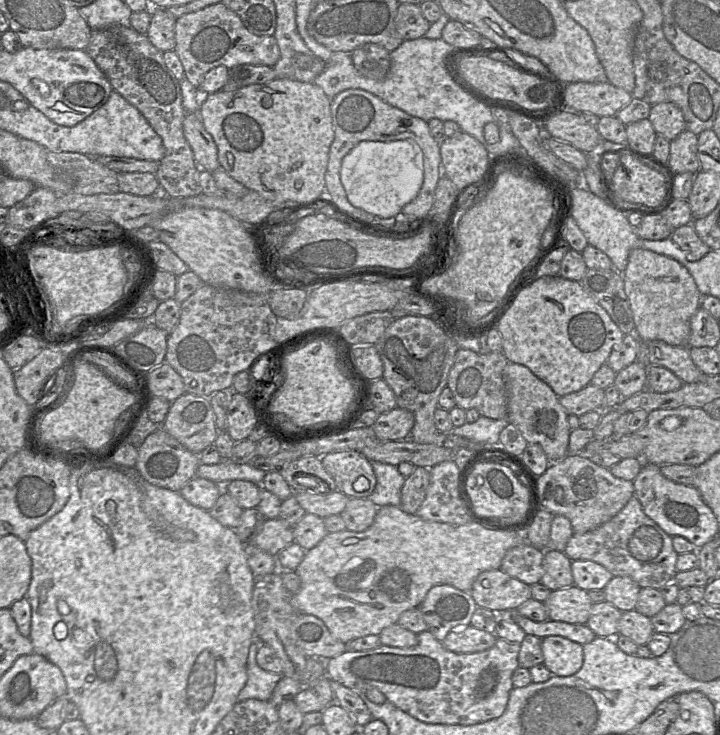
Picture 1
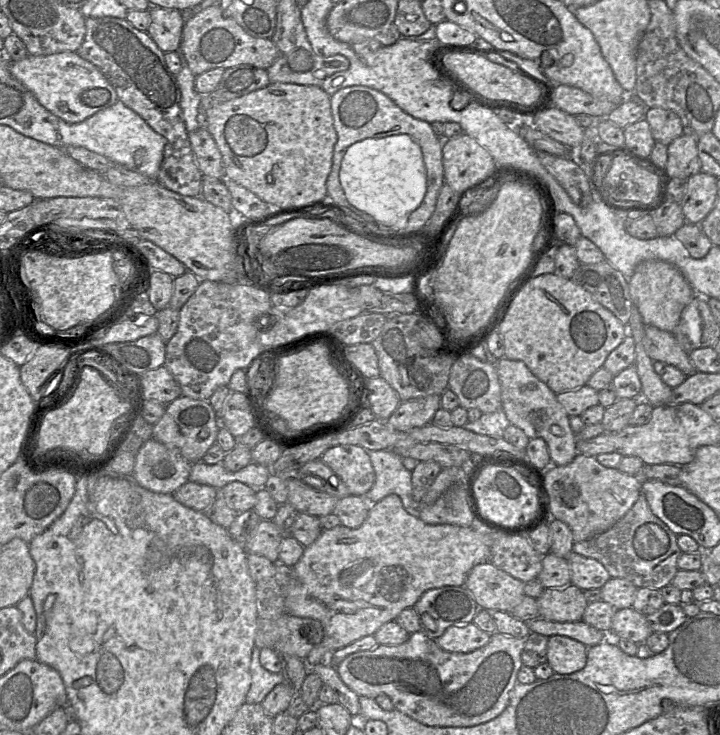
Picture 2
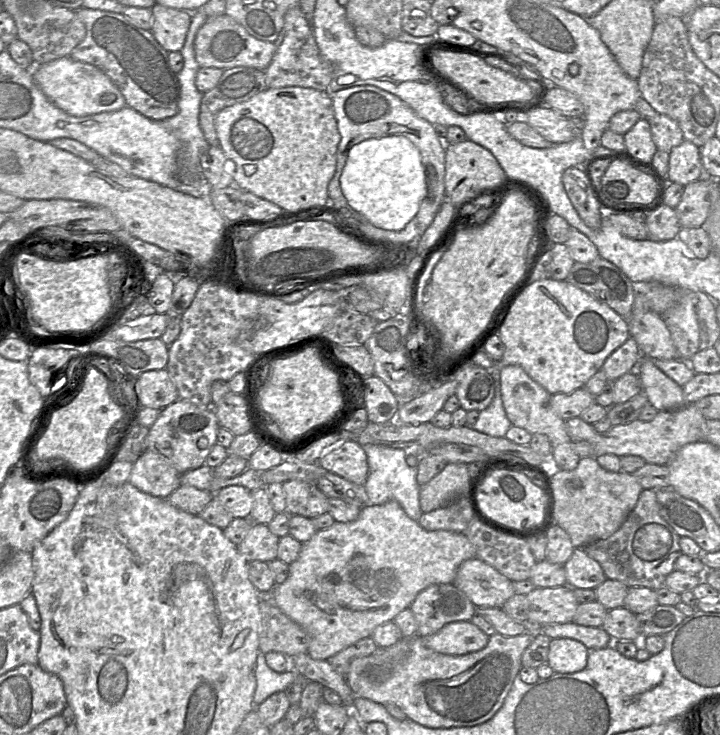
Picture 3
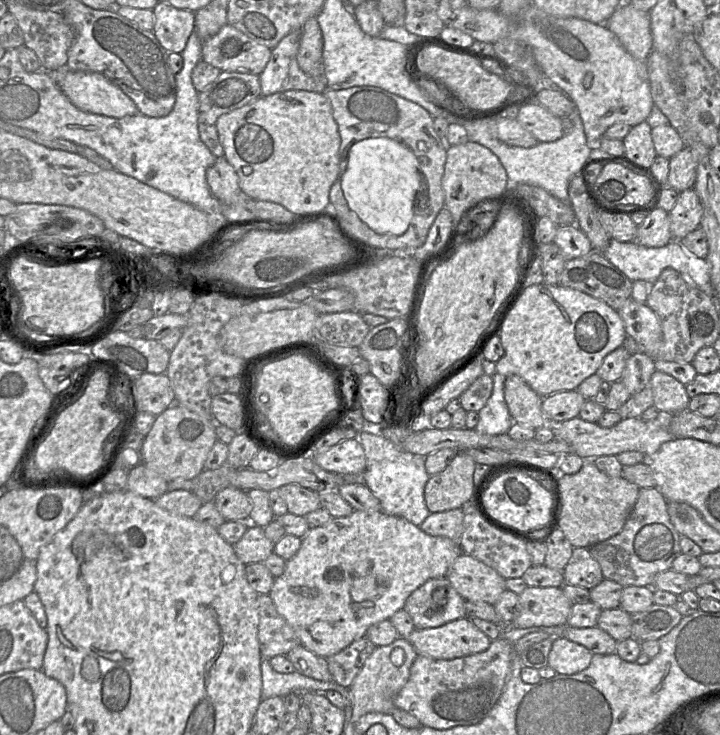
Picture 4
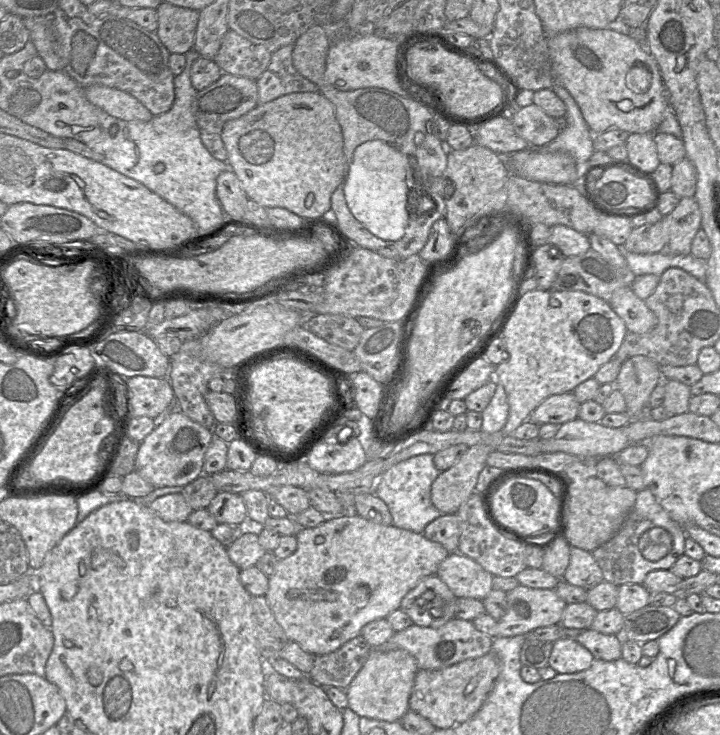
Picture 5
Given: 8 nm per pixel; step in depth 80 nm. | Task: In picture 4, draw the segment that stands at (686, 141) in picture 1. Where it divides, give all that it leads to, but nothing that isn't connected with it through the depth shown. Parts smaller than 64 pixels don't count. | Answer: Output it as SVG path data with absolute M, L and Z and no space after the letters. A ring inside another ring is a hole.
M689 147L669 159L669 175L667 185L678 192L692 189L696 182L697 165Z

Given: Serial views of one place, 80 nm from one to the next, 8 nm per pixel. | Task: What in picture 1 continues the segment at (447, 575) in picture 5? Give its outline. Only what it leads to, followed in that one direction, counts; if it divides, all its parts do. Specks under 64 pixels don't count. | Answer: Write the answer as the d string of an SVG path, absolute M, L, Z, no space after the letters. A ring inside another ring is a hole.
M501 569L482 572L475 579L470 593L477 607L487 608L496 614L512 613L532 598L528 584Z

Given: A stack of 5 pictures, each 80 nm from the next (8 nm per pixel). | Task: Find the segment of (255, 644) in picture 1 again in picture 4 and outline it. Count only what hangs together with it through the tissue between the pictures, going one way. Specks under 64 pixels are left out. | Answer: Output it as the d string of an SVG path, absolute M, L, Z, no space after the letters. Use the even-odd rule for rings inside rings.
M262 657L260 665L262 677L262 699L275 696L284 697L293 692L302 693L313 691L325 693L328 690L335 690L342 693L342 689L344 687L333 681L318 681L313 678L306 677L296 671L289 674L278 673L273 670L268 660L269 659Z

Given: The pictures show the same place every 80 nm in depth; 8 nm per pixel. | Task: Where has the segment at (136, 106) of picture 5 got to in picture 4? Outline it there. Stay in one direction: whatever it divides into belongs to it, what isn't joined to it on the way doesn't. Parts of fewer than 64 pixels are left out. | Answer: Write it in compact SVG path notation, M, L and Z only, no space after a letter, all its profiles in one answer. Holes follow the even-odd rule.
M65 69L49 73L54 74L61 91L82 111L112 118L139 113L133 100L100 73Z

